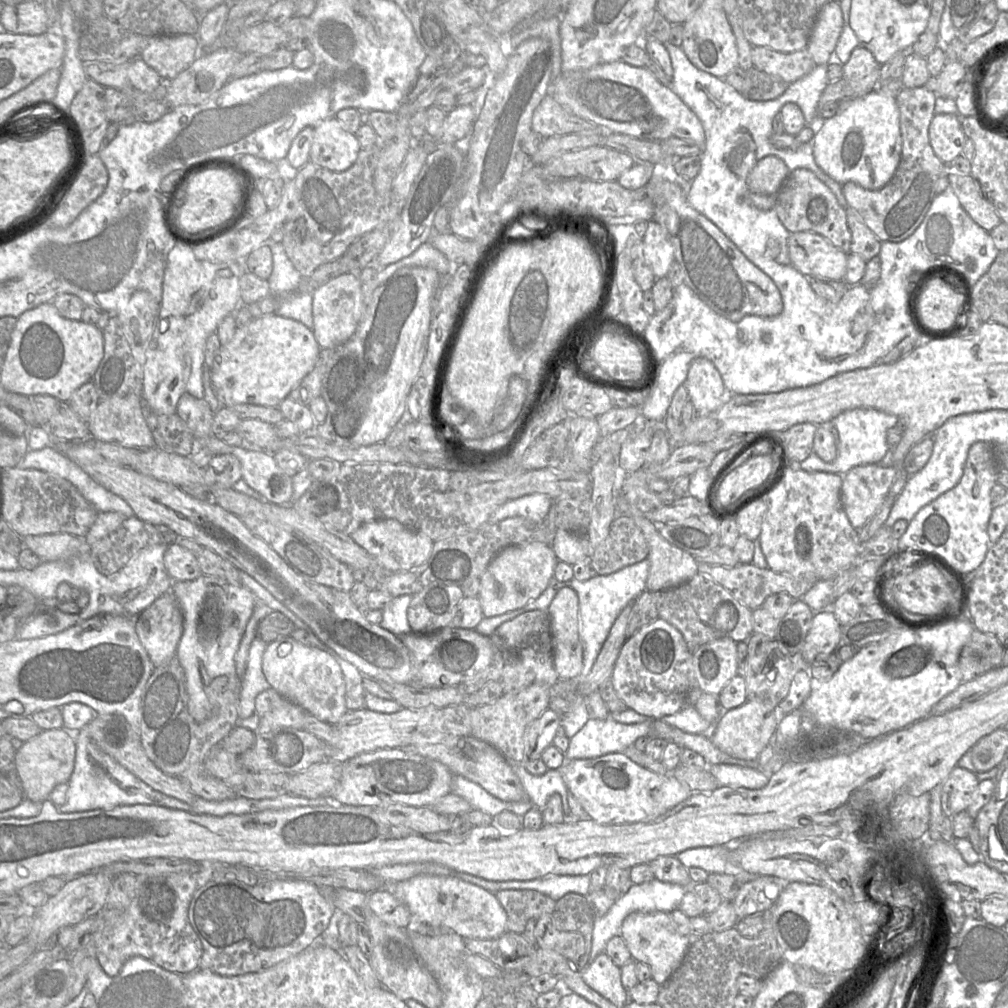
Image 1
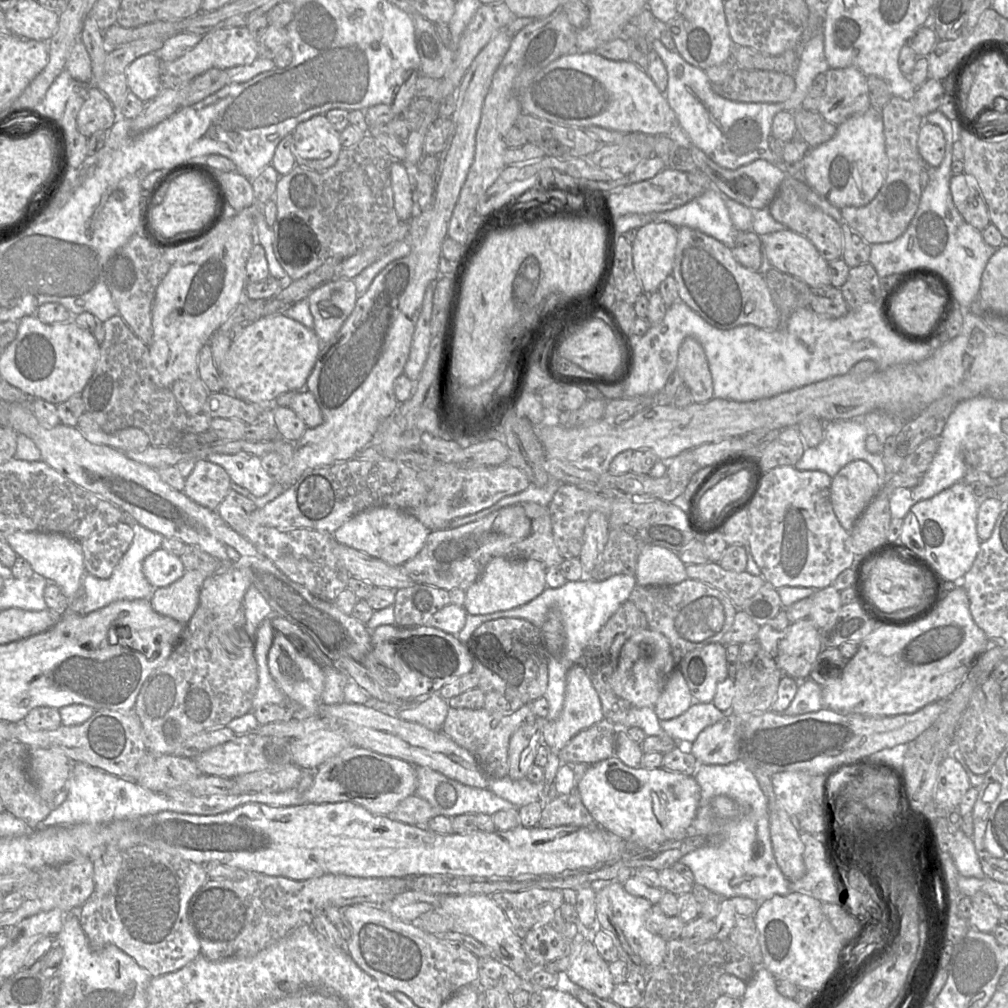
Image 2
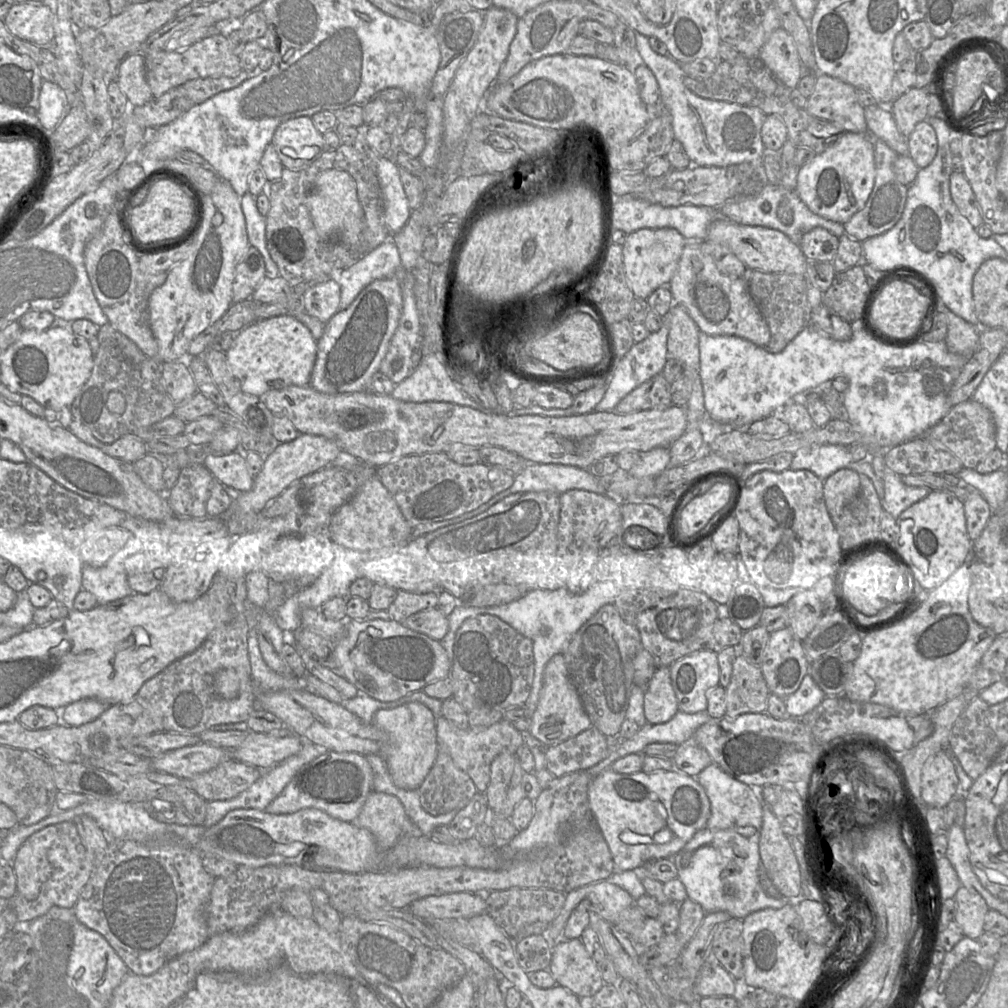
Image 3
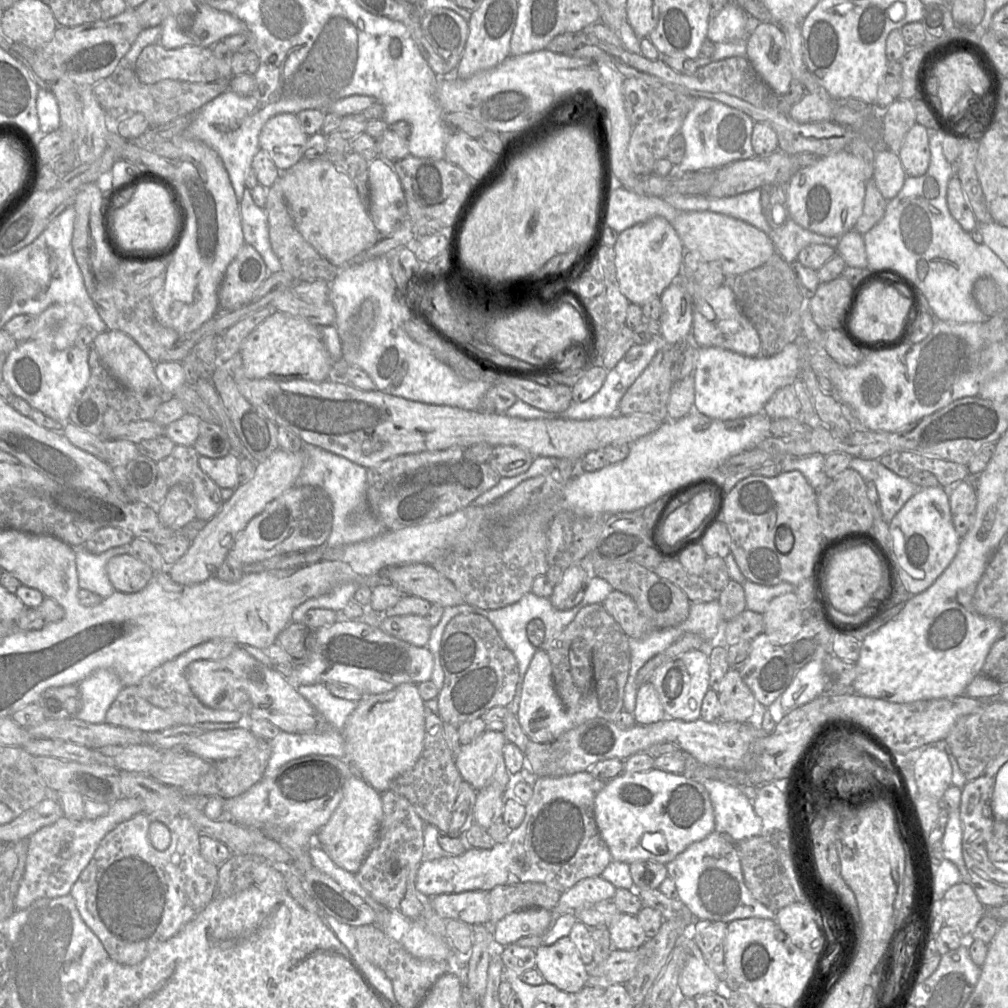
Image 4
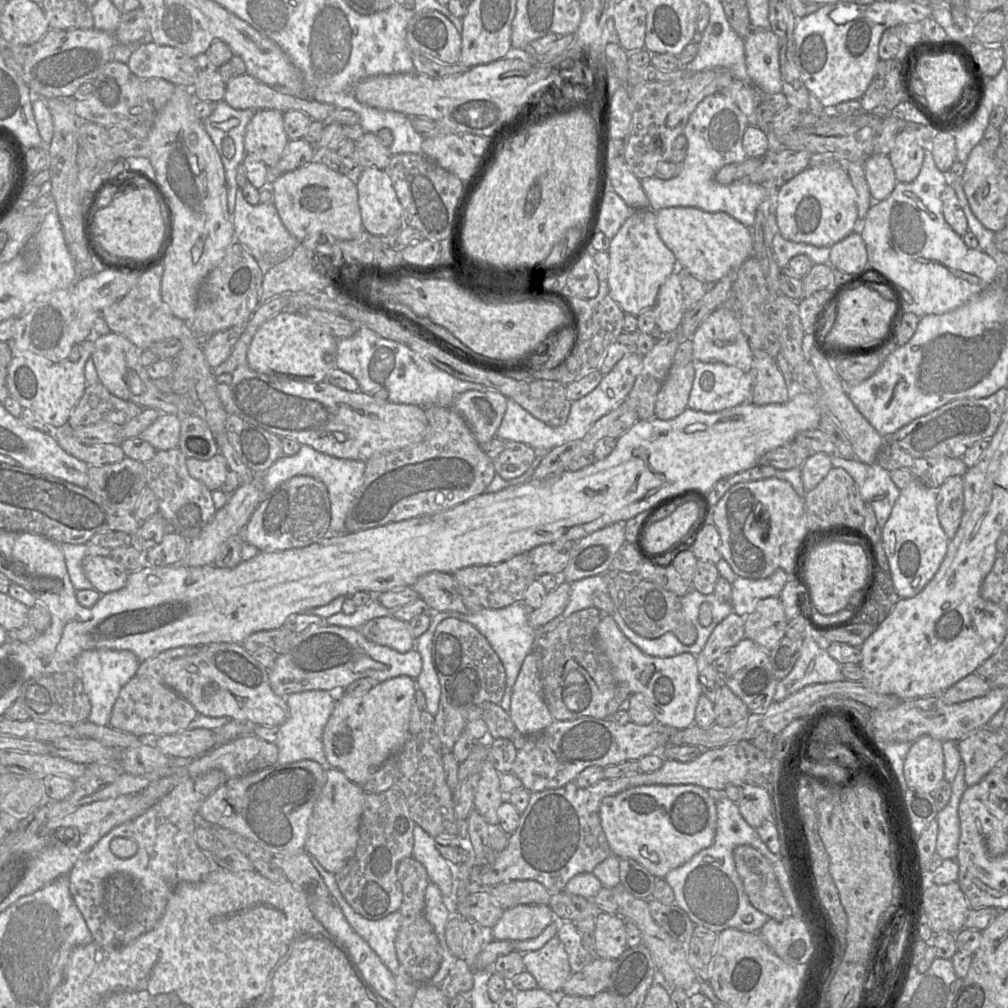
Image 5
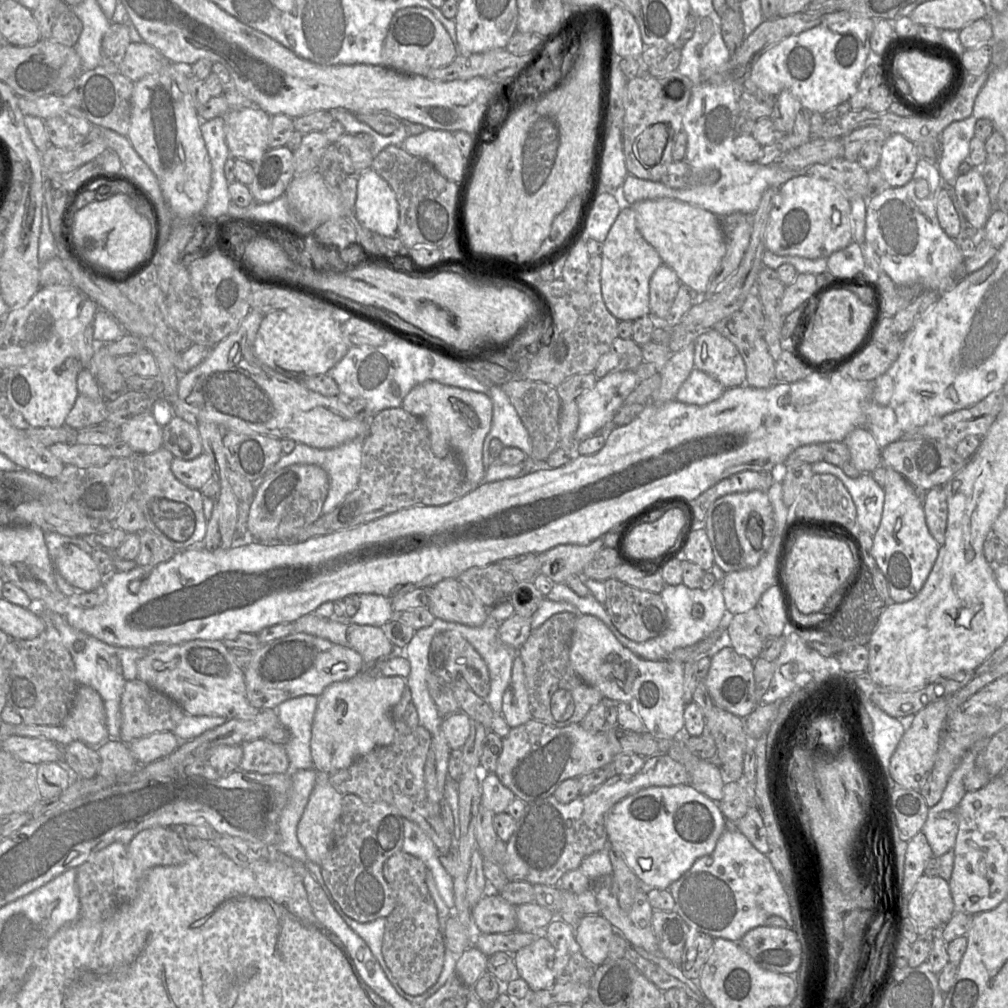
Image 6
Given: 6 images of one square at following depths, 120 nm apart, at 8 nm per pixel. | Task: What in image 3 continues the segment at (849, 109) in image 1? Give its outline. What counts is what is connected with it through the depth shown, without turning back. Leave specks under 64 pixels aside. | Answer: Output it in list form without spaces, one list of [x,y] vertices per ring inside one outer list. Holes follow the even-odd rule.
[[[845,132],[831,147],[800,168],[795,191],[813,213],[844,224],[865,206],[874,181],[874,139],[869,133]]]

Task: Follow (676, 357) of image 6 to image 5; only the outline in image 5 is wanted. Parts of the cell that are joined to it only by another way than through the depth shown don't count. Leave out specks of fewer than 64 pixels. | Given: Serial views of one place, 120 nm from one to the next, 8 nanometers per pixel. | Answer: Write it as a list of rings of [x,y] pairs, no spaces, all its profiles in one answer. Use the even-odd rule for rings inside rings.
[[[692,361],[685,365],[672,365],[657,395],[656,418],[670,420],[687,408],[694,375]]]

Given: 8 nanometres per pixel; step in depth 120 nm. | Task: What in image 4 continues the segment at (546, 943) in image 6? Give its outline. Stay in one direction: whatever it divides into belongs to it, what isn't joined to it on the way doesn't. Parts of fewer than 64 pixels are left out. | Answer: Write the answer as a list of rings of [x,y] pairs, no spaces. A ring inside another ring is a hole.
[[[567,937],[535,949],[536,969],[546,983],[568,994],[581,991],[587,984],[588,966],[581,960],[576,945]]]

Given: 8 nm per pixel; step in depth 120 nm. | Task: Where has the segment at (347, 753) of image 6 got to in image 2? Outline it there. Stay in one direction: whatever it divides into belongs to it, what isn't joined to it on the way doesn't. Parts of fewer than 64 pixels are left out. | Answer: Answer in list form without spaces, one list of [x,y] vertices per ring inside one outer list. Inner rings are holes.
[[[433,692],[430,698],[421,703],[409,704],[394,713],[402,720],[418,723],[432,731],[438,731],[442,728],[448,710],[447,700]]]

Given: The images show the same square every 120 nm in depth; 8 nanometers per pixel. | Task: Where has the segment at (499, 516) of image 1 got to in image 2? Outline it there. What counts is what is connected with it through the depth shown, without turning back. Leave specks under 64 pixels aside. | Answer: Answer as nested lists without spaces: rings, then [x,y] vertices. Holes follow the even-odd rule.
[[[552,480],[544,487],[538,487],[533,484],[530,484],[529,487],[523,490],[522,492],[504,497],[491,507],[481,510],[470,517],[469,515],[467,515],[452,520],[449,523],[449,528],[459,527],[464,524],[480,520],[486,517],[487,515],[497,510],[500,510],[501,508],[511,506],[517,503],[534,502],[542,506],[549,506],[551,500],[554,497],[555,492],[558,489],[559,484],[560,483],[556,480]]]

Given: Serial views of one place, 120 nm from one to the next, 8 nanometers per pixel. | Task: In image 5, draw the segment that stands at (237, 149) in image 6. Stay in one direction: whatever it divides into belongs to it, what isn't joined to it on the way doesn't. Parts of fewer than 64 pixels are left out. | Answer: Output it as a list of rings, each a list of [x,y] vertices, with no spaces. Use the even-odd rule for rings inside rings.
[[[276,110],[257,111],[246,127],[246,153],[260,159],[267,167],[279,162],[289,141],[284,129],[283,113]]]

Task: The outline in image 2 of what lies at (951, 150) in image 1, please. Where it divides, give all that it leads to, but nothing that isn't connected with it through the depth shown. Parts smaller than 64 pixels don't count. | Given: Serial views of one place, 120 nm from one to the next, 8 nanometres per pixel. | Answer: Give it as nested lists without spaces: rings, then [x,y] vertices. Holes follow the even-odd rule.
[[[928,122],[921,125],[917,147],[928,168],[936,168],[940,165],[944,158],[945,145],[944,134],[939,126]]]

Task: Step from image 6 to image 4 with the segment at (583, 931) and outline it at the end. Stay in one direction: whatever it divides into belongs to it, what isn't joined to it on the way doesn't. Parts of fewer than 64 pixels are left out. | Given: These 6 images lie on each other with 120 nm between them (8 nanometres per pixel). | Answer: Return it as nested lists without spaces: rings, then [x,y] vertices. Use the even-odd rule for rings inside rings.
[[[620,913],[608,926],[608,930],[616,950],[637,949],[648,939],[636,915]]]

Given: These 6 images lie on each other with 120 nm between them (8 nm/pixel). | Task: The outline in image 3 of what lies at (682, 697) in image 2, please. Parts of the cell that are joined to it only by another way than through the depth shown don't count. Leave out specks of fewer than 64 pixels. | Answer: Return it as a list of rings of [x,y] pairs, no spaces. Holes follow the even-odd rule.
[[[658,666],[644,692],[644,714],[649,724],[662,724],[679,711],[669,666]]]

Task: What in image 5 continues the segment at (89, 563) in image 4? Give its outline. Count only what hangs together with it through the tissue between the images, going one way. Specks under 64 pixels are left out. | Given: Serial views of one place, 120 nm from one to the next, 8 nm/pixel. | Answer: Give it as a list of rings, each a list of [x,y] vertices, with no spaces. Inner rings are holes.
[[[89,542],[85,544],[58,543],[63,552],[68,575],[76,591],[93,589],[93,585],[87,579],[83,571],[83,560],[87,556],[104,556],[111,554],[111,549],[93,545]]]

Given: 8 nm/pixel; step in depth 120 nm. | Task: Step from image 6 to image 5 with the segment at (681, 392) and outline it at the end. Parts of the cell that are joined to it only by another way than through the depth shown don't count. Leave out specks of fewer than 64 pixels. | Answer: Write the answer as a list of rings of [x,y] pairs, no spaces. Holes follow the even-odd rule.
[[[692,360],[695,370],[694,381],[687,407],[703,412],[718,412],[743,403],[751,402],[753,377],[737,367],[719,362],[701,362]]]

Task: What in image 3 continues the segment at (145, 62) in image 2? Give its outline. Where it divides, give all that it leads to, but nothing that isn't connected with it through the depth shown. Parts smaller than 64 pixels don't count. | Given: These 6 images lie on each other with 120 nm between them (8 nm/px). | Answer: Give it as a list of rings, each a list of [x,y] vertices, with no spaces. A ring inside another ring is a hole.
[[[142,53],[129,54],[120,62],[116,82],[129,100],[130,107],[144,105],[153,97],[146,79],[145,58]]]

